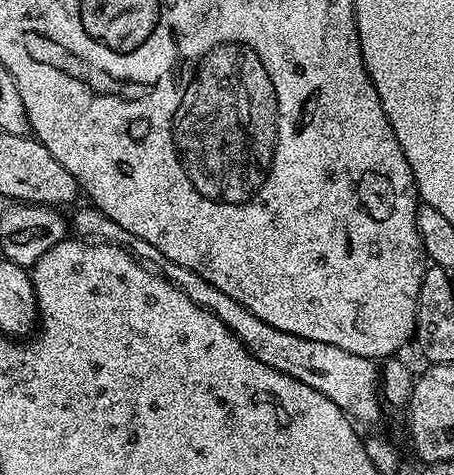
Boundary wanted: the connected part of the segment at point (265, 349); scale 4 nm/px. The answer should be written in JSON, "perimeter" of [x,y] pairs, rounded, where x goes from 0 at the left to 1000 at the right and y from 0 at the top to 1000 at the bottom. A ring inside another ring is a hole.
{"perimeter":[[[189,434],[165,455],[161,480],[176,499],[198,501],[209,509],[233,509],[264,518],[284,516],[286,528],[295,533],[308,549],[322,552],[333,560],[350,560],[357,579],[366,581],[377,596],[388,598],[407,621],[425,627],[445,648],[456,648],[504,695],[537,724],[557,754],[584,762],[584,771],[601,771],[619,779],[619,787],[637,787],[654,796],[654,804],[672,804],[689,813],[707,829],[716,829],[756,867],[773,878],[775,886],[793,895],[817,893],[835,876],[835,842],[839,851],[839,783],[830,773],[828,760],[813,754],[795,754],[786,745],[769,745],[769,737],[751,737],[751,728],[725,728],[725,720],[689,720],[689,712],[663,712],[654,703],[637,703],[628,695],[610,695],[610,686],[593,686],[593,678],[575,678],[566,661],[557,661],[531,636],[504,627],[496,611],[478,611],[443,577],[416,568],[407,560],[390,560],[381,552],[359,545],[355,526],[346,518],[328,518],[328,509],[300,505],[273,484],[258,476],[229,446],[220,446],[207,434]],[[326,547],[326,549],[324,549]],[[793,884],[793,886],[791,886]]]}

